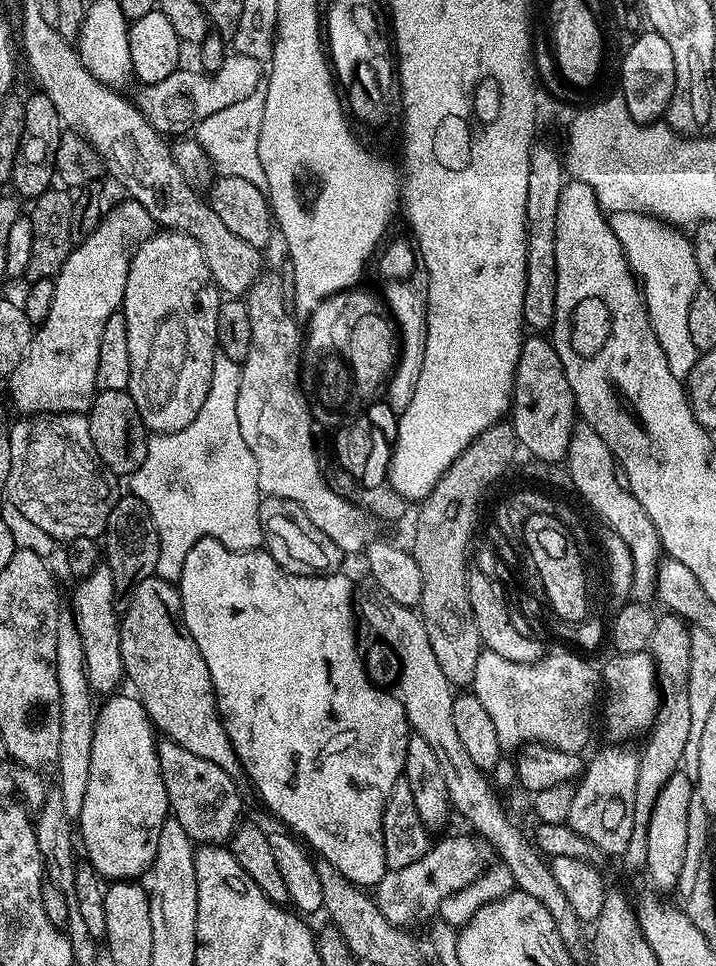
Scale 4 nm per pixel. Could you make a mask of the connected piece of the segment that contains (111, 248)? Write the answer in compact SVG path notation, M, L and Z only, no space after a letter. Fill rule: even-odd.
M124 198L124 201L114 205L109 211L108 209L103 213L98 226L88 236L83 237L74 247L63 263L62 269L54 278L54 299L51 302L50 313L46 316L43 322L35 329L30 346L27 348L26 354L23 356L22 362L15 367L8 377L10 383L10 394L15 406L25 415L45 415L54 414L58 412L79 412L85 413L92 406L92 400L96 395L98 389L96 386L97 380L97 366L98 366L98 351L99 343L102 338L103 327L106 326L106 321L110 318L110 314L116 312L122 305L125 294L126 278L129 272L129 262L131 260L132 245L130 240L132 236L140 232L141 239L148 239L156 235L158 225L155 219L149 214L144 206L137 200L131 198Z

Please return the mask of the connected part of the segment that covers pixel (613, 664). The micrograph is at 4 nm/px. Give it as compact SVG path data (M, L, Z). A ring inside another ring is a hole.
M647 651L635 652L634 654L612 654L612 657L605 662L602 667L602 688L608 697L603 697L602 712L604 708L604 724L608 727L608 732L613 736L613 741L624 742L627 736L632 736L635 732L647 733L651 729L652 723L656 720L656 711L660 709L660 694L656 687L656 665L652 662L652 657Z

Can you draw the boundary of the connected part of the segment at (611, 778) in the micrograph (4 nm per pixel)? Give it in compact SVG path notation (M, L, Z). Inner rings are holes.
M612 746L616 748L604 748L591 761L587 761L586 767L575 785L572 801L570 802L570 814L567 825L577 832L587 842L593 843L605 857L623 857L633 833L635 798L638 795L636 783L638 782L638 766L640 757L634 751L624 748L628 746Z

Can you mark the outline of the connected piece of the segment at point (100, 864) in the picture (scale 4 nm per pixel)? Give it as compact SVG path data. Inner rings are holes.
M135 695L112 696L96 712L96 725L90 742L90 782L86 782L86 798L82 798L82 814L78 821L78 836L84 839L88 851L87 863L109 881L135 881L139 872L147 873L158 850L158 834L169 819L170 809L166 786L162 782L156 753L157 737L152 737L154 725L142 714Z

